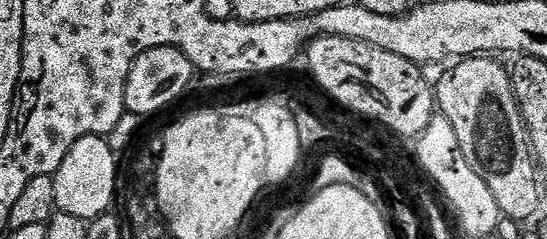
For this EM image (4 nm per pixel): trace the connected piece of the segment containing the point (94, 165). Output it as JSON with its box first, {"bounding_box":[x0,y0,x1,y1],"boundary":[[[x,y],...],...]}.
{"bounding_box":[54,135,118,221],"boundary":[[[89,135],[72,145],[58,174],[54,176],[57,210],[72,213],[72,217],[87,221],[107,214],[113,208],[110,206],[114,203],[114,190],[118,187],[117,161],[116,154],[105,138]]]}

